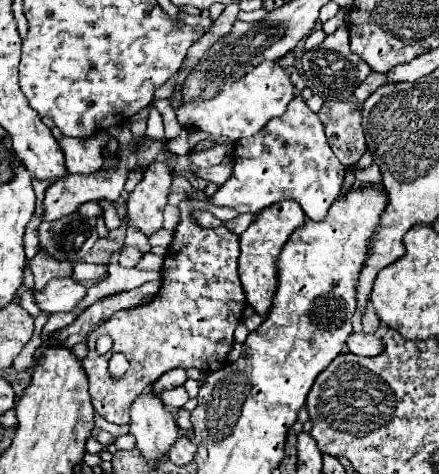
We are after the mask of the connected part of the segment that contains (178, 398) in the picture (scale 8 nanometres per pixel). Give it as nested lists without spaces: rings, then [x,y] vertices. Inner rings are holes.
[[[176,387],[176,389],[168,389],[168,391],[164,391],[164,393],[160,395],[160,399],[162,399],[162,403],[164,403],[166,407],[180,409],[190,397],[188,397],[188,393],[186,393],[184,387]]]

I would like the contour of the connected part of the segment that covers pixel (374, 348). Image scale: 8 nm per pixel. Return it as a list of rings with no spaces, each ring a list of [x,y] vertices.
[[[352,333],[348,339],[348,349],[354,355],[380,355],[384,351],[382,339],[380,335],[372,335],[372,333]]]

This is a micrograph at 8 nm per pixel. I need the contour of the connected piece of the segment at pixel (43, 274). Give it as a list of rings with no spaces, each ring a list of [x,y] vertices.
[[[38,249],[38,253],[34,255],[34,259],[28,261],[28,267],[30,267],[32,275],[34,275],[36,289],[44,287],[44,283],[48,283],[48,279],[70,277],[72,275],[72,263],[68,263],[68,261],[56,261],[52,255],[48,255],[42,249]]]

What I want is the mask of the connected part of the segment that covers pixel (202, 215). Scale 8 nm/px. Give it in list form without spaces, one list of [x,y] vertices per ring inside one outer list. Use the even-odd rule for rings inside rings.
[[[192,211],[192,219],[200,225],[200,227],[218,227],[218,225],[222,225],[212,213],[208,213],[208,211]]]

